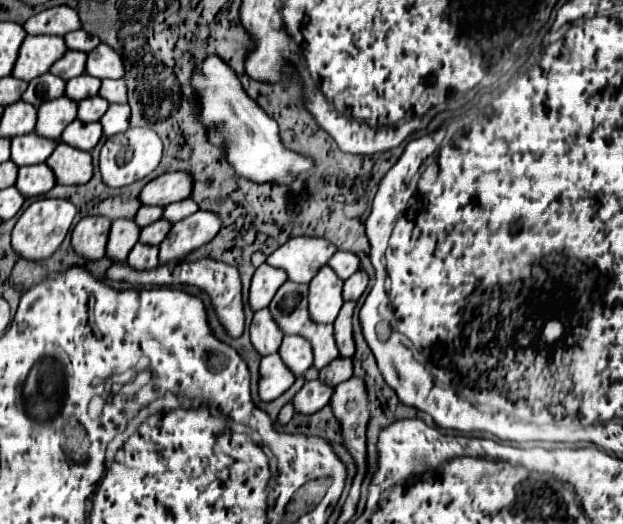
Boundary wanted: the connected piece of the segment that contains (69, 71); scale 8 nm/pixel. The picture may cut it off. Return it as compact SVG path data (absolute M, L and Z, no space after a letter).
M67 51L61 59L57 59L51 65L49 73L59 75L63 81L69 81L85 73L85 59L87 59L87 53L83 51Z

